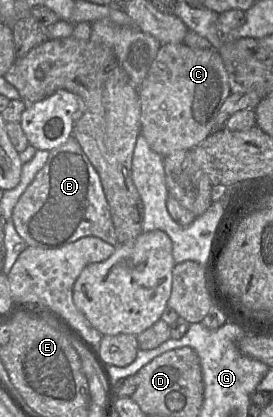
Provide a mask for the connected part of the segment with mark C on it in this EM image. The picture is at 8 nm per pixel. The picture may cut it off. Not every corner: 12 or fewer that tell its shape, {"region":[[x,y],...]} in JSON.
{"region":[[163,44],[138,94],[166,157],[216,129],[230,95],[218,51]]}

